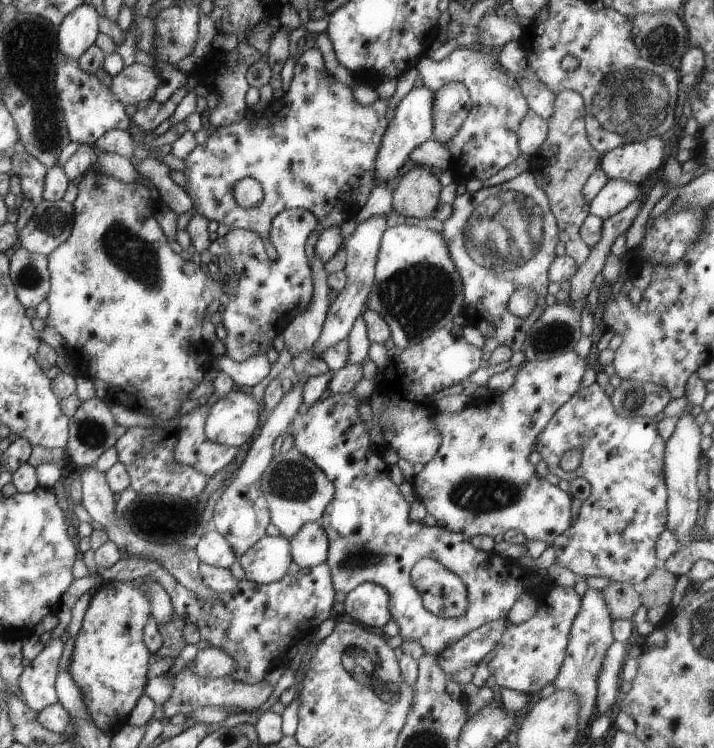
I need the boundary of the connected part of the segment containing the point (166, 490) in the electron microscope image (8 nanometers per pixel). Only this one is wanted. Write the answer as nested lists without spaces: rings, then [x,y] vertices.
[[[153,426],[148,428],[130,427],[119,435],[115,448],[118,460],[126,466],[130,475],[131,486],[137,494],[170,495],[178,498],[198,496],[209,480],[209,476],[194,470],[192,466],[184,466],[174,458],[174,448],[178,442],[178,431]]]

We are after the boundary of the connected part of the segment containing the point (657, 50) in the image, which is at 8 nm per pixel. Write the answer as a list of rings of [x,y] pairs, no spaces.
[[[674,11],[634,16],[632,34],[641,58],[656,65],[680,62],[690,47],[688,28]]]

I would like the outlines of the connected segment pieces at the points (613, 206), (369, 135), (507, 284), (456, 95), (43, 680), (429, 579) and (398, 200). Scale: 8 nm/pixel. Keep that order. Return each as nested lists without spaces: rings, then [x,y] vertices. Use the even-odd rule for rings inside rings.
[[[609,179],[606,186],[589,202],[590,214],[605,220],[626,208],[640,196],[639,185],[624,179]]]
[[[317,47],[306,50],[295,60],[295,69],[288,86],[281,98],[271,99],[269,103],[256,102],[246,107],[246,114],[232,124],[217,126],[206,138],[204,144],[197,144],[194,150],[183,158],[184,176],[191,202],[198,214],[209,221],[216,220],[229,228],[239,228],[257,232],[263,239],[267,256],[278,260],[279,254],[271,242],[270,228],[277,214],[286,209],[304,209],[316,216],[319,230],[330,226],[341,226],[355,218],[365,206],[374,188],[376,176],[376,156],[380,142],[387,128],[386,112],[390,98],[376,98],[374,104],[364,106],[356,101],[353,88],[338,82],[326,70],[322,53]],[[242,178],[255,178],[263,186],[264,198],[257,207],[242,208],[234,200],[234,184]]]
[[[529,170],[499,185],[482,187],[470,193],[466,191],[456,196],[452,205],[450,218],[443,222],[441,234],[450,250],[450,258],[462,278],[462,292],[464,294],[461,318],[464,323],[476,326],[486,339],[496,338],[499,344],[508,346],[512,352],[524,350],[524,342],[532,324],[542,316],[546,308],[548,296],[548,269],[556,255],[559,232],[557,220],[552,212],[550,201],[546,193],[536,186],[533,173]],[[520,286],[528,286],[536,290],[538,298],[534,310],[526,318],[518,318],[508,310],[508,300],[512,292]]]
[[[451,81],[433,94],[434,112],[433,140],[446,144],[464,124],[472,108],[468,86],[462,82]]]
[[[58,636],[46,643],[39,655],[23,668],[19,676],[18,695],[37,713],[59,701],[55,684],[65,639],[65,636]]]
[[[420,558],[412,568],[411,578],[422,596],[424,608],[432,614],[444,619],[466,614],[467,586],[445,567],[442,558]]]
[[[410,162],[406,172],[395,185],[392,208],[398,214],[423,219],[434,217],[440,203],[442,185],[432,170],[424,165]]]

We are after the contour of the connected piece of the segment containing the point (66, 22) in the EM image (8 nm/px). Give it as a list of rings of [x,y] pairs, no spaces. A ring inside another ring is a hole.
[[[90,1],[69,12],[58,26],[58,53],[70,60],[79,60],[96,40],[99,17]]]

